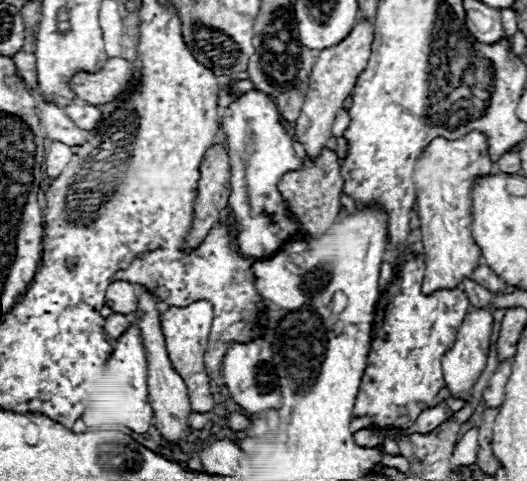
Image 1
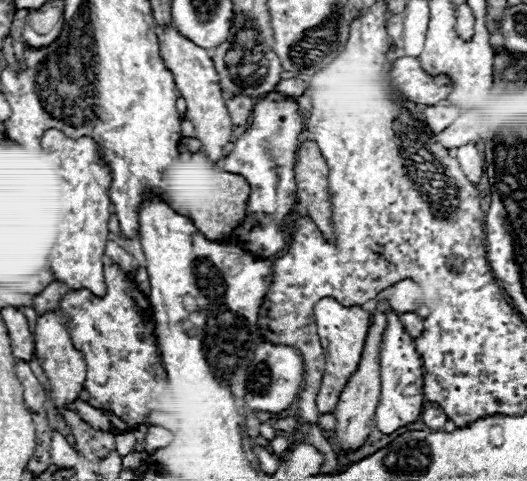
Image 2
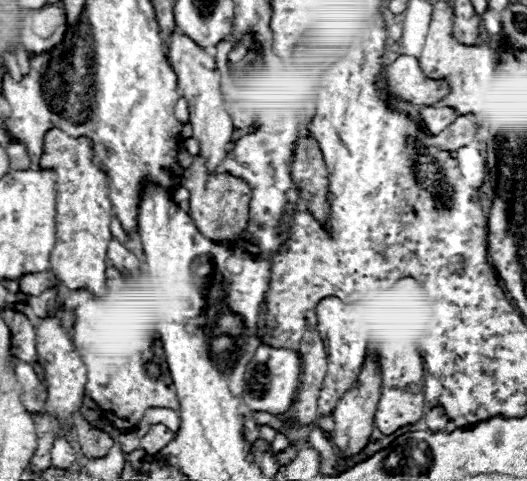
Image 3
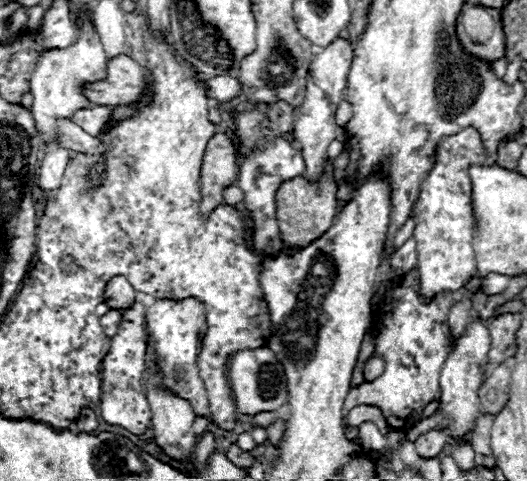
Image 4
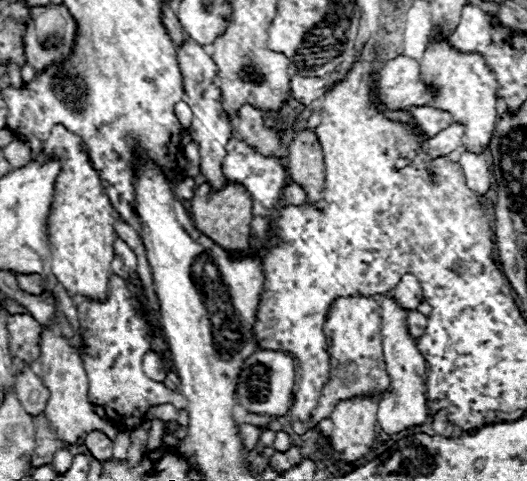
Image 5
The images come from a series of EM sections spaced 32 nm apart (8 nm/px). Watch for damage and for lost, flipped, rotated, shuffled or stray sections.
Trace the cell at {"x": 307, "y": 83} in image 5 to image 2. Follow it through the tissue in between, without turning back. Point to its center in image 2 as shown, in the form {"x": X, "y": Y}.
{"x": 294, "y": 88}

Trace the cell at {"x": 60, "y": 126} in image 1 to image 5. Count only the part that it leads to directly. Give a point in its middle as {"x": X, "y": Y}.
{"x": 445, "y": 143}

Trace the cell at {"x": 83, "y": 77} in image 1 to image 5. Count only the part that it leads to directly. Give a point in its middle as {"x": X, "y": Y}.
{"x": 399, "y": 86}

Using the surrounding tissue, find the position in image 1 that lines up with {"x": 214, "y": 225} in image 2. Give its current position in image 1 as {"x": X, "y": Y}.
{"x": 312, "y": 225}

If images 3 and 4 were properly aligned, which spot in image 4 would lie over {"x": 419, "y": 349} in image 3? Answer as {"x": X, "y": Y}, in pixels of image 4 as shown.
{"x": 107, "y": 349}

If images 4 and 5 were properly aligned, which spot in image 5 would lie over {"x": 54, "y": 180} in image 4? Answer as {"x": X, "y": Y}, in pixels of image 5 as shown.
{"x": 472, "y": 180}

